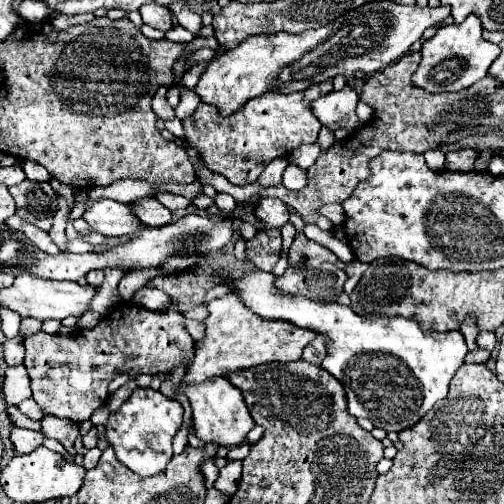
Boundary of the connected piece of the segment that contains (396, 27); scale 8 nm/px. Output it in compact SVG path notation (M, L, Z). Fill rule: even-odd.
M372 1L320 29L308 29L296 35L284 31L274 35L254 35L212 61L194 91L200 95L202 103L210 103L218 107L222 115L230 115L240 109L246 99L260 97L266 91L292 93L336 75L344 75L348 83L352 83L358 71L372 75L390 61L402 57L430 25L444 21L448 15L450 9L442 5L432 9L394 1ZM286 69L290 71L290 79L280 81L280 73Z

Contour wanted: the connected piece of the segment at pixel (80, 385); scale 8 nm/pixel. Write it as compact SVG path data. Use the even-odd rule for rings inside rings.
M170 301L164 311L150 311L138 305L124 305L120 303L114 307L94 329L80 329L76 337L60 337L60 335L48 335L44 331L26 337L24 339L26 347L26 357L24 365L30 375L30 387L32 387L32 397L40 405L44 413L56 415L56 417L66 417L76 423L90 419L90 415L106 403L108 399L108 385L110 381L120 375L128 373L132 377L140 373L156 375L156 373L172 373L178 365L190 367L194 353L196 353L196 343L190 337L190 333L184 327L184 315L176 309L176 303Z

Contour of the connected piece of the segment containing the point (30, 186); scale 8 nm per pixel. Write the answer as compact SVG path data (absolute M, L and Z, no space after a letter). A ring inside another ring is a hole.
M22 181L16 187L10 187L10 195L16 201L16 215L26 219L28 223L50 231L52 227L52 219L54 219L54 211L50 211L48 207L42 207L42 181Z

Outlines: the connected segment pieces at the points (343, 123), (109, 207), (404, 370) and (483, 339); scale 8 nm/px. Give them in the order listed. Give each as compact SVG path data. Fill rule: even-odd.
M344 85L340 91L332 91L312 103L314 115L322 125L336 131L338 127L346 127L350 133L360 125L356 117L358 93L352 85Z
M112 199L94 201L92 207L84 213L84 219L94 231L102 235L132 235L140 227L138 217L130 213L128 205Z
M230 261L226 267L216 269L214 275L220 275L224 281L232 281L234 291L238 291L248 303L252 311L266 319L284 319L290 323L296 323L300 327L310 327L316 333L328 335L328 353L324 357L324 369L332 373L346 389L346 397L350 399L350 415L354 417L366 417L374 423L374 427L386 429L386 431L400 431L406 427L416 425L438 401L446 399L450 379L454 377L456 369L464 365L464 359L468 355L466 339L460 331L424 331L418 321L406 319L406 317L362 317L354 313L350 307L338 305L338 303L320 303L310 301L306 297L296 295L284 295L280 289L274 287L274 275L260 271L260 269L248 269L246 261Z
M483 331L480 332L482 334L479 334L476 342L480 347L484 347L484 349L488 349L488 351L492 351L496 344L497 344L497 339L493 331Z

